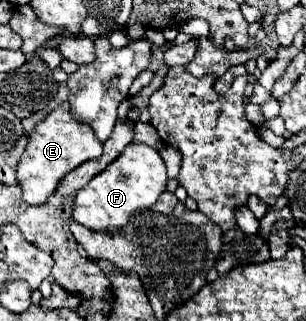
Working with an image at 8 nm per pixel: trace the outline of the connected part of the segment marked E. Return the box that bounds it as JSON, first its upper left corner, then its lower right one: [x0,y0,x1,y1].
[17,102,103,206]

